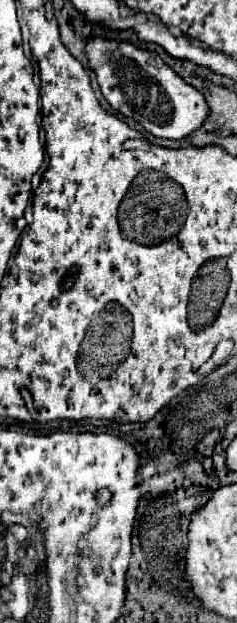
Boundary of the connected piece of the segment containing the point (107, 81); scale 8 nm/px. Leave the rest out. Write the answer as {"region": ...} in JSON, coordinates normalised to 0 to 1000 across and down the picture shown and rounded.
{"region":[[[405,59],[371,66],[363,88],[456,165],[523,188],[582,194],[650,220],[776,223],[878,191],[886,172],[869,156],[751,124],[667,85],[582,79],[557,69],[489,69]]]}

